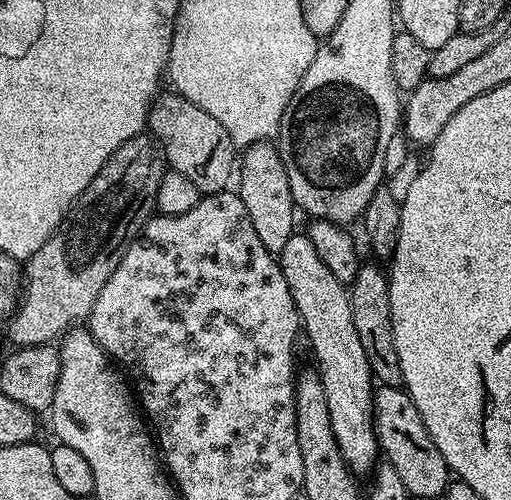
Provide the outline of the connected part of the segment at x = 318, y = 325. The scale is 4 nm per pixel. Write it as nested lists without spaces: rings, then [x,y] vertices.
[[[295,234],[287,238],[287,246],[283,246],[279,254],[279,263],[283,270],[283,278],[287,278],[291,298],[301,315],[304,339],[309,339],[309,344],[313,347],[313,356],[317,359],[315,368],[321,373],[323,394],[327,394],[327,411],[331,413],[331,430],[335,430],[335,442],[339,442],[339,450],[350,472],[360,474],[368,469],[369,472],[379,460],[377,421],[374,415],[375,377],[373,371],[369,369],[363,345],[359,343],[355,318],[351,318],[349,288],[343,282],[339,282],[339,278],[335,278],[331,270],[327,270],[323,258],[319,258],[319,253],[315,251],[315,242],[311,242],[308,234]]]

